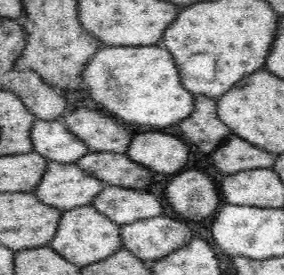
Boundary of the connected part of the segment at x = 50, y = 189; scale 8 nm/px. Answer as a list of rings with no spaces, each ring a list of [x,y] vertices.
[[[48,160],[33,195],[43,204],[63,211],[91,204],[106,185],[75,163]]]

